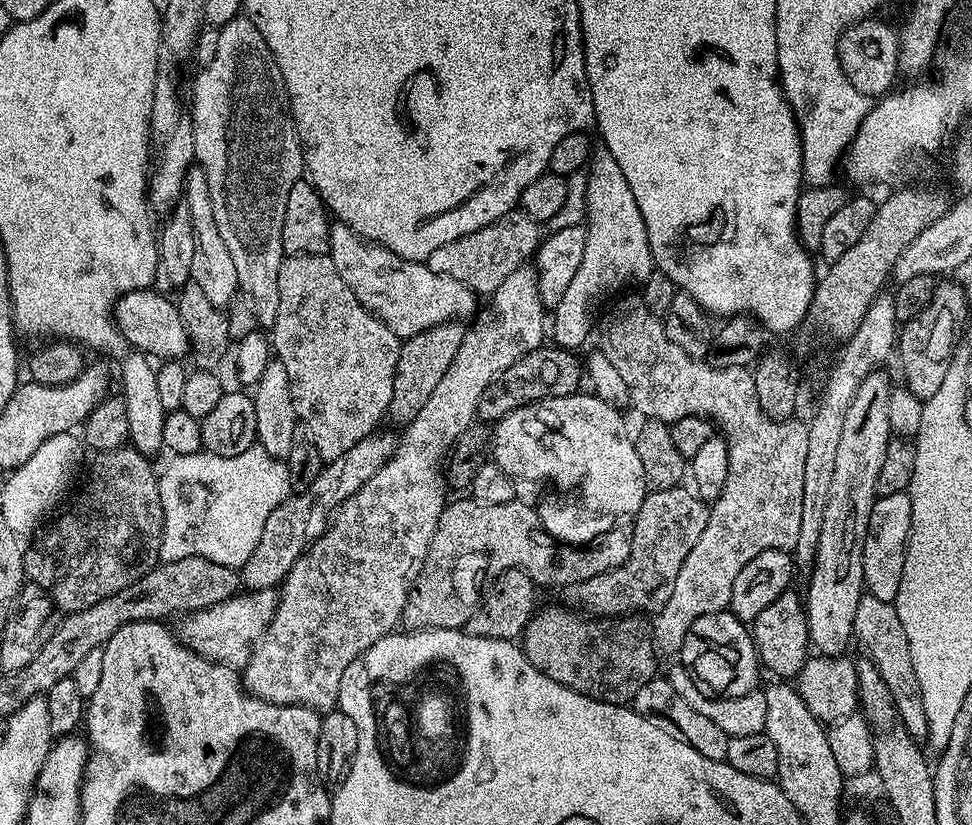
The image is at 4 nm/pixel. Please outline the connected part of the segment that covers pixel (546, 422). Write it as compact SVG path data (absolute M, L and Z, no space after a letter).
M595 394L584 395L534 400L495 421L490 443L491 459L511 478L516 486L517 497L539 497L544 492L544 484L557 484L560 488L577 488L581 496L579 499L593 512L604 513L613 518L635 517L650 489L646 474L642 474L642 462L638 459L633 433L630 428L628 432L623 418L620 417L623 416L621 409L615 404L607 404Z

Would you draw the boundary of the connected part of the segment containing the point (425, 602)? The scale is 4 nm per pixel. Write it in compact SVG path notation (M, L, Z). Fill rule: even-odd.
M471 498L456 500L453 504L452 501L445 503L438 518L438 526L434 530L434 538L430 542L428 556L411 581L402 617L403 627L408 630L463 629L471 616L479 611L482 593L489 587L490 582L511 568L520 568L537 586L545 584L548 588L564 590L573 584L581 584L598 574L608 572L611 568L622 566L622 562L630 558L632 534L627 527L613 526L608 532L602 533L595 546L576 547L572 544L563 544L543 528L537 509L528 504L531 503L520 498L498 506L479 504L477 500Z

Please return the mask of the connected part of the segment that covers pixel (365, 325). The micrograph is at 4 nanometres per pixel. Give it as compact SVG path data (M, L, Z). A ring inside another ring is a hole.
M289 255L284 259L278 270L278 318L270 329L270 348L280 359L282 366L286 366L286 374L290 378L290 394L294 398L299 423L303 427L304 424L308 427L307 435L314 442L314 446L318 446L318 454L325 462L336 460L342 454L346 454L350 450L350 446L358 446L358 442L362 442L362 438L371 436L381 427L380 419L383 421L387 417L390 398L394 394L394 374L398 366L401 343L401 337L390 331L373 312L368 310L365 304L358 302L354 290L350 290L350 286L346 286L346 282L342 282L342 274L338 274L338 270L334 270L334 262L328 255Z

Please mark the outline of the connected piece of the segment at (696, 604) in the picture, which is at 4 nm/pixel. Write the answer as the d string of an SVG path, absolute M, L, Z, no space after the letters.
M632 294L621 295L603 313L598 324L598 348L606 354L606 358L610 358L614 370L618 370L618 375L626 381L631 407L636 407L641 412L641 417L662 420L669 426L687 416L709 417L718 425L724 441L728 443L730 454L726 486L722 486L722 494L711 501L706 530L702 530L702 538L698 538L694 550L686 554L686 562L682 562L682 570L678 570L670 602L660 608L655 617L656 624L654 620L657 649L663 655L665 652L666 655L675 657L684 645L690 626L694 626L698 618L711 612L723 612L729 607L734 578L741 573L746 562L750 562L764 550L795 549L798 530L802 526L802 477L806 467L808 426L799 418L771 420L758 402L758 390L748 368L713 368L707 359L686 354L682 346L674 346L674 342L666 338L663 319L650 311L639 295L628 295Z

